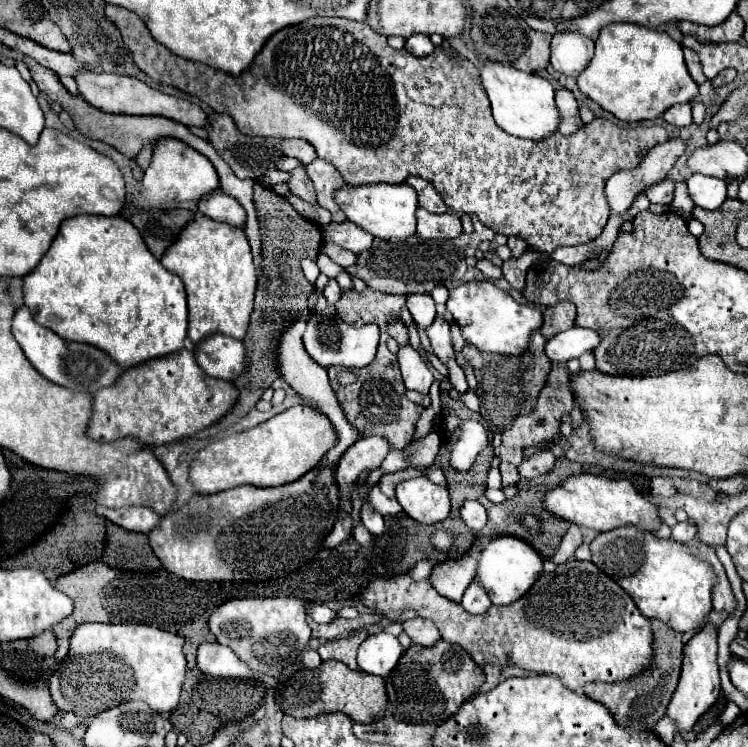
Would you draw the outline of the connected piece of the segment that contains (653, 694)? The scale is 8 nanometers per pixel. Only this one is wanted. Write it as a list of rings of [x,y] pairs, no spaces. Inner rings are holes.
[[[652,619],[652,631],[654,631],[654,665],[646,673],[638,675],[638,679],[630,679],[628,683],[618,683],[618,685],[616,683],[588,683],[582,689],[586,697],[602,703],[614,715],[616,723],[626,729],[640,729],[640,731],[654,729],[658,719],[666,715],[666,707],[678,685],[682,649],[684,649],[682,633],[672,631],[666,623],[656,621],[656,619]]]

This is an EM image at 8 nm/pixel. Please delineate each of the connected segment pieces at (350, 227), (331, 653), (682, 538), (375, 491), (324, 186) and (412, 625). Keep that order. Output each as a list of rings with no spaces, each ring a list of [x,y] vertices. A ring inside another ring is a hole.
[[[328,223],[322,229],[322,237],[324,241],[330,241],[330,243],[336,243],[340,245],[342,249],[348,249],[352,253],[360,253],[362,249],[368,249],[372,245],[372,235],[368,235],[364,229],[356,227],[354,223]]]
[[[358,633],[346,639],[336,639],[336,641],[326,641],[324,645],[318,647],[318,653],[322,657],[322,661],[334,659],[334,661],[342,661],[346,663],[350,669],[358,669],[356,665],[356,651],[360,647],[360,643],[368,637],[368,633]]]
[[[678,523],[674,529],[672,529],[672,539],[680,541],[680,543],[688,543],[690,539],[694,539],[698,533],[698,527],[692,525],[692,523]]]
[[[374,485],[374,487],[372,487],[372,491],[370,491],[370,501],[372,501],[372,505],[376,505],[376,507],[378,507],[378,511],[380,511],[382,515],[386,515],[386,513],[384,513],[384,509],[396,509],[396,513],[400,513],[400,511],[402,511],[400,503],[398,503],[396,499],[388,499],[388,497],[378,489],[378,485]]]
[[[314,159],[304,169],[306,169],[306,175],[312,179],[312,183],[316,187],[318,205],[328,209],[330,213],[338,211],[340,207],[336,207],[336,201],[334,201],[332,195],[340,185],[344,185],[342,175],[330,163],[326,163],[324,159]]]
[[[422,617],[406,619],[406,621],[402,621],[402,627],[404,627],[404,633],[416,645],[430,647],[430,645],[434,645],[440,639],[440,633],[438,633],[436,625],[430,619],[422,619]]]

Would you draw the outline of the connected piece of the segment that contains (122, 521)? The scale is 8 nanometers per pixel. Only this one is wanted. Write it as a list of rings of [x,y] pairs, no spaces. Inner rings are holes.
[[[98,505],[96,513],[106,517],[108,521],[128,529],[128,531],[138,531],[138,533],[148,533],[160,523],[160,515],[154,513],[148,507],[122,507],[122,509],[108,509]]]

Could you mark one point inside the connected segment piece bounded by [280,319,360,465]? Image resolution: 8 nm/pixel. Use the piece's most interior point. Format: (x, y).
(305, 376)

